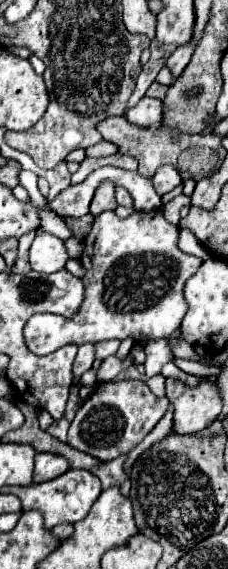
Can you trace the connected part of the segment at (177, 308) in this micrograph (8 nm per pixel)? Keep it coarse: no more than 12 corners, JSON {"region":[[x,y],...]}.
{"region":[[158,209],[94,217],[84,301],[24,329],[66,343],[168,339],[202,259]]}

